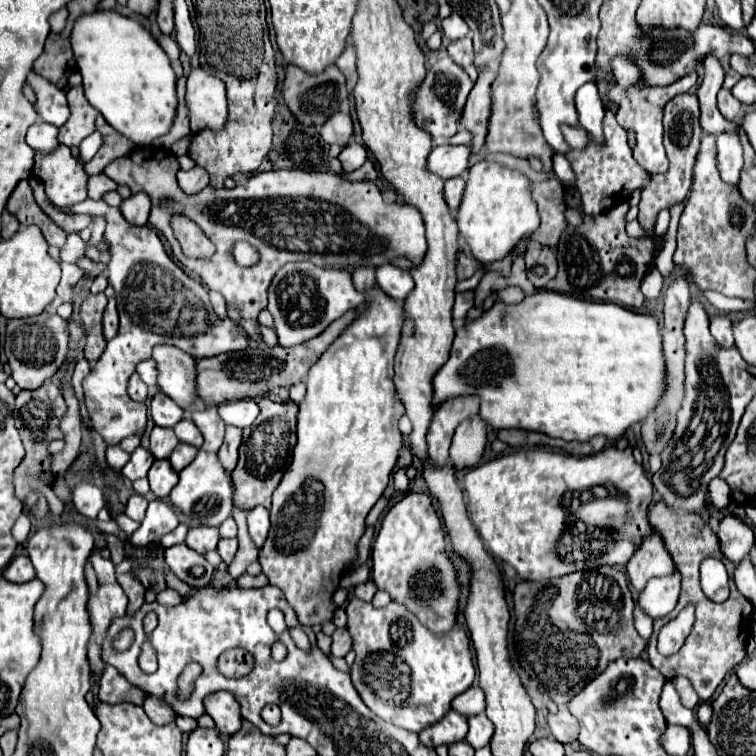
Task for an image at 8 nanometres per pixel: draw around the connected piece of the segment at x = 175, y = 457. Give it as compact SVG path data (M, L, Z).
M179 443L177 447L175 447L175 451L171 453L171 457L169 457L169 461L171 461L171 467L175 469L175 471L181 471L183 467L187 467L193 459L195 459L195 455L197 455L197 447L193 447L193 445L185 445L185 443Z

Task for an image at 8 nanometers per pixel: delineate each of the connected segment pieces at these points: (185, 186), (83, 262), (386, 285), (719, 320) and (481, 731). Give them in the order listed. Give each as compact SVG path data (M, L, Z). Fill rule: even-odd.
M193 167L189 171L179 171L177 181L187 195L195 195L209 185L209 173L203 167Z
M81 257L81 259L77 259L75 265L85 273L85 279L95 279L99 273L103 273L103 271L107 269L105 263L97 263L97 261L89 259L89 257Z
M395 265L377 267L377 285L393 299L405 299L413 287L413 279L407 271Z
M723 313L713 315L709 329L711 329L711 335L715 337L717 345L721 345L721 347L733 347L735 345L733 333L731 333L731 321L727 315L723 315Z
M485 713L469 717L469 733L467 733L465 741L467 741L473 749L485 747L485 745L491 741L491 735L493 735L493 723L487 719Z

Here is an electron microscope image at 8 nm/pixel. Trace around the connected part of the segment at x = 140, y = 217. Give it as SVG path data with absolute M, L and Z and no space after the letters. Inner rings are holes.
M135 193L129 199L123 199L121 203L121 213L131 225L147 225L149 211L151 211L151 203L149 203L149 195L145 193Z

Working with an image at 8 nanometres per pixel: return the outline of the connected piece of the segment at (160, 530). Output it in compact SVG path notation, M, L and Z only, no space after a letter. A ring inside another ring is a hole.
M161 499L149 501L147 515L141 521L139 529L129 535L129 541L133 547L147 547L151 541L161 539L165 533L173 531L179 525L177 513Z

